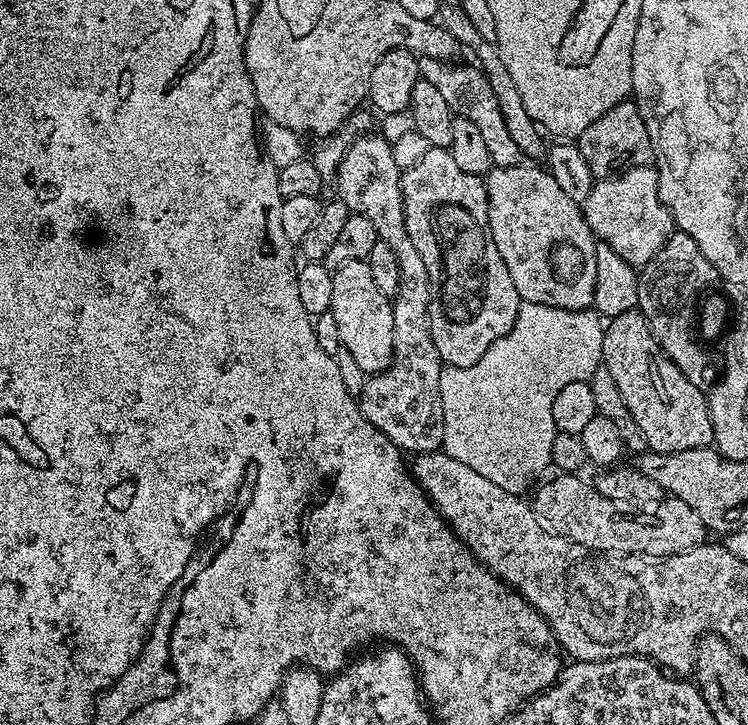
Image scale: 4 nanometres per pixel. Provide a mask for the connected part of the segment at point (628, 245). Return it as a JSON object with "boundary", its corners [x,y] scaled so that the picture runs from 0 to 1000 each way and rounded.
{"boundary":[[[840,229],[833,233],[834,237],[830,243],[818,243],[814,248],[802,248],[797,255],[793,257],[791,261],[786,265],[786,272],[782,273],[781,281],[778,276],[778,297],[781,299],[781,308],[785,310],[785,316],[787,321],[793,327],[798,326],[795,330],[805,337],[813,337],[814,341],[820,342],[820,345],[826,349],[830,356],[844,361],[846,366],[854,367],[865,361],[870,353],[877,349],[881,342],[888,337],[889,331],[893,330],[894,326],[898,324],[901,319],[901,310],[898,306],[898,297],[893,294],[893,286],[885,280],[882,276],[882,269],[877,266],[877,234],[876,230],[866,229],[866,232],[845,232],[846,229]]]}

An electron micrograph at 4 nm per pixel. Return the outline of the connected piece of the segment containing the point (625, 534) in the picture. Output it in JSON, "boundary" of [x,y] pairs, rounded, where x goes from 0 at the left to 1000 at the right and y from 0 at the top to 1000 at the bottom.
{"boundary":[[[754,654],[745,662],[733,662],[717,679],[714,705],[717,716],[742,741],[777,750],[797,761],[862,761],[866,770],[886,770],[900,761],[916,761],[929,750],[943,749],[941,721],[917,698],[917,692],[882,687],[869,705],[841,706],[826,703],[811,683],[795,679],[770,654]]]}

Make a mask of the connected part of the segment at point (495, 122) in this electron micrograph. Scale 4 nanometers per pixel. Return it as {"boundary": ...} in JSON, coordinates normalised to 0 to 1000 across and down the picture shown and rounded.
{"boundary":[[[582,80],[571,81],[560,84],[560,103],[576,113],[584,121],[586,130],[591,130],[591,135],[596,135],[600,150],[608,159],[623,163],[628,168],[634,168],[634,174],[639,174],[639,185],[644,185],[644,196],[650,196],[654,222],[659,228],[671,229],[670,233],[674,234],[694,228],[698,221],[698,211],[693,201],[687,199],[687,193],[682,190],[672,163],[668,161],[666,143],[663,143],[651,112],[642,97],[636,91],[619,94],[618,90],[610,88],[611,86],[595,86]]]}

